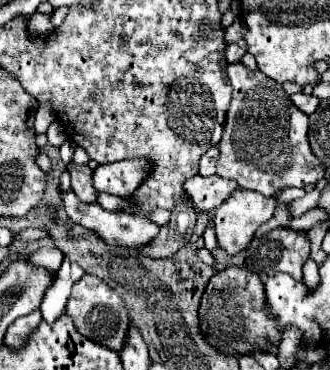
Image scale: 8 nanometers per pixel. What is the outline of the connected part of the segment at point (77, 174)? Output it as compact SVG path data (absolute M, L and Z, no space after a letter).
M69 162L67 172L71 174L71 188L79 196L79 200L95 202L95 188L93 188L93 180L91 180L93 170L87 164L75 166L73 162Z

